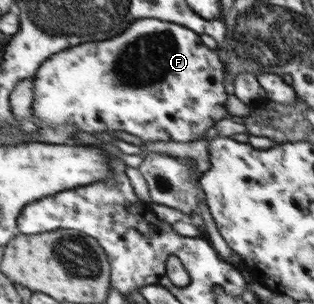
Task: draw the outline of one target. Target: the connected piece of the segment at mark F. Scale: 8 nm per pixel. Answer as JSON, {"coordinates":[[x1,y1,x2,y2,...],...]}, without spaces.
{"coordinates":[[143,18,142,20,136,20,124,34,120,34,116,38,67,48,45,60,31,79,34,86,33,103,28,113,50,126,66,126,70,131,89,132,93,135,96,132,116,132,119,130,120,132,134,134,134,136,138,136,145,142,155,140,165,140,166,142,168,140,175,140,176,142,198,141,200,138,204,138,207,130,213,128,216,122,229,117,229,112,227,111,227,97,229,94,224,89,224,77,224,62,222,62,216,50,212,50,202,43,199,34,174,23,153,18]]}

